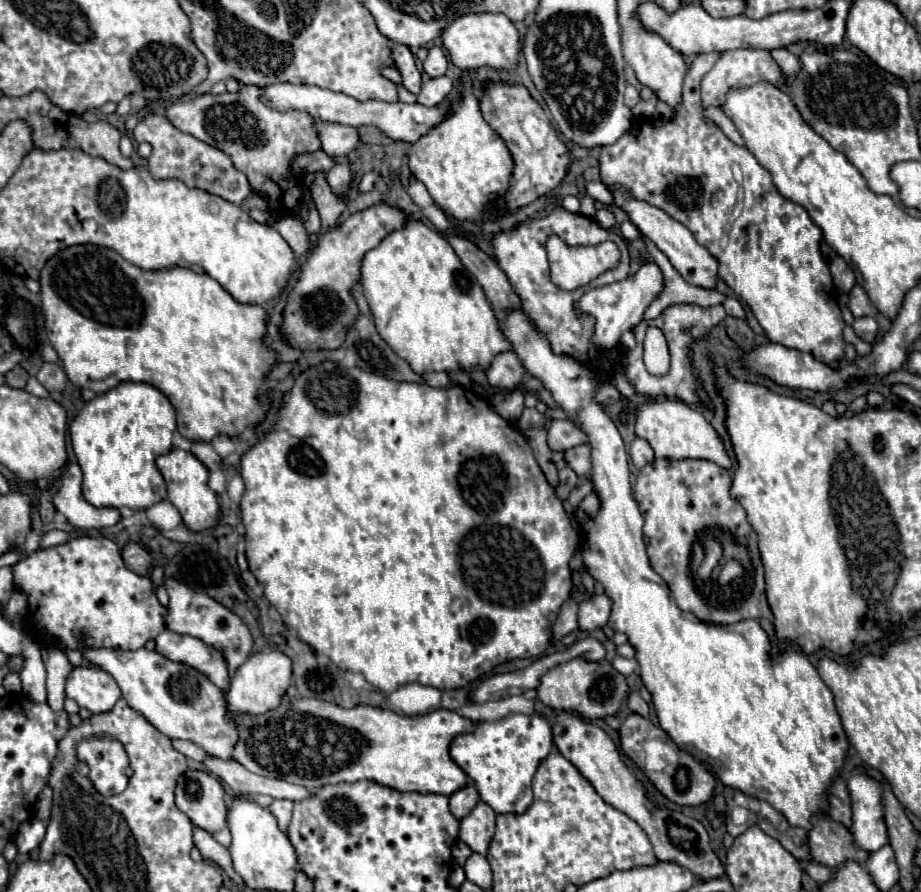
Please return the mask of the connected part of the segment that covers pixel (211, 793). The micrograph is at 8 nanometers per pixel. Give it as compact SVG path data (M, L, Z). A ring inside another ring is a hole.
M186 770L176 784L176 806L190 822L210 834L226 826L226 802L222 784L202 770Z

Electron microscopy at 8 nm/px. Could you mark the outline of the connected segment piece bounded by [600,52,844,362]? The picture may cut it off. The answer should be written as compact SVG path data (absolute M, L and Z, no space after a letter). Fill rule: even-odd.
M720 52L698 54L684 78L682 106L672 120L656 128L650 118L634 118L632 128L624 132L614 144L604 146L600 152L600 176L602 182L620 182L628 186L636 198L664 210L670 218L682 222L696 242L704 246L718 262L718 278L724 280L734 294L738 294L754 312L756 320L772 342L788 348L804 350L832 362L832 358L844 356L844 320L836 302L834 284L829 266L822 258L820 242L822 230L810 220L808 212L784 198L772 184L770 172L756 160L756 156L744 146L734 144L724 132L702 114L700 104L700 80L720 58ZM742 188L742 206L736 210L738 192Z

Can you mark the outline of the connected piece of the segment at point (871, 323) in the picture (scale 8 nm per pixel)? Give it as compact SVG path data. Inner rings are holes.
M864 316L864 318L856 318L854 324L852 324L856 336L860 340L866 340L866 342L874 342L876 340L876 332L878 332L878 324L872 316Z

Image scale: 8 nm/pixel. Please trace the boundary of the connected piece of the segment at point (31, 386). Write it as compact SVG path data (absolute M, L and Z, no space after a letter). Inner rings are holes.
M31 377L24 388L27 392L34 394L35 396L41 398L49 398L50 393L46 388L44 388L36 379L36 377Z

